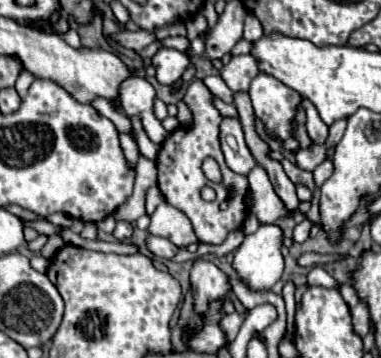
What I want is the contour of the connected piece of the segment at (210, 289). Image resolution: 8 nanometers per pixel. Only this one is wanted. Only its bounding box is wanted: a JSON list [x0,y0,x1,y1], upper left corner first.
[191,259,231,313]

